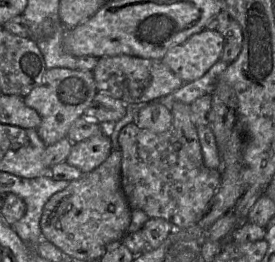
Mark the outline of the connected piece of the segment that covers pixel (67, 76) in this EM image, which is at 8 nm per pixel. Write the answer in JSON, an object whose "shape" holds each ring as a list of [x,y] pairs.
{"shape":[[[60,67],[47,69],[42,83],[24,97],[25,104],[36,110],[41,117],[41,123],[37,128],[37,133],[42,141],[48,146],[66,138],[71,125],[76,119],[83,116],[84,111],[91,104],[96,92],[97,89],[92,71]]]}

